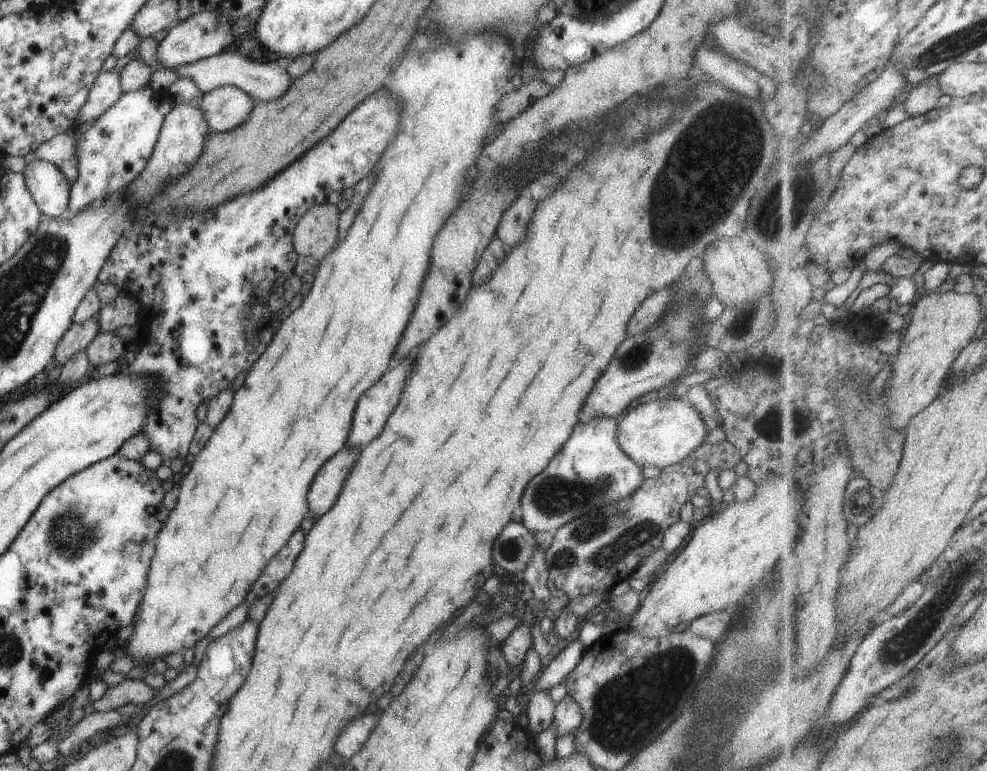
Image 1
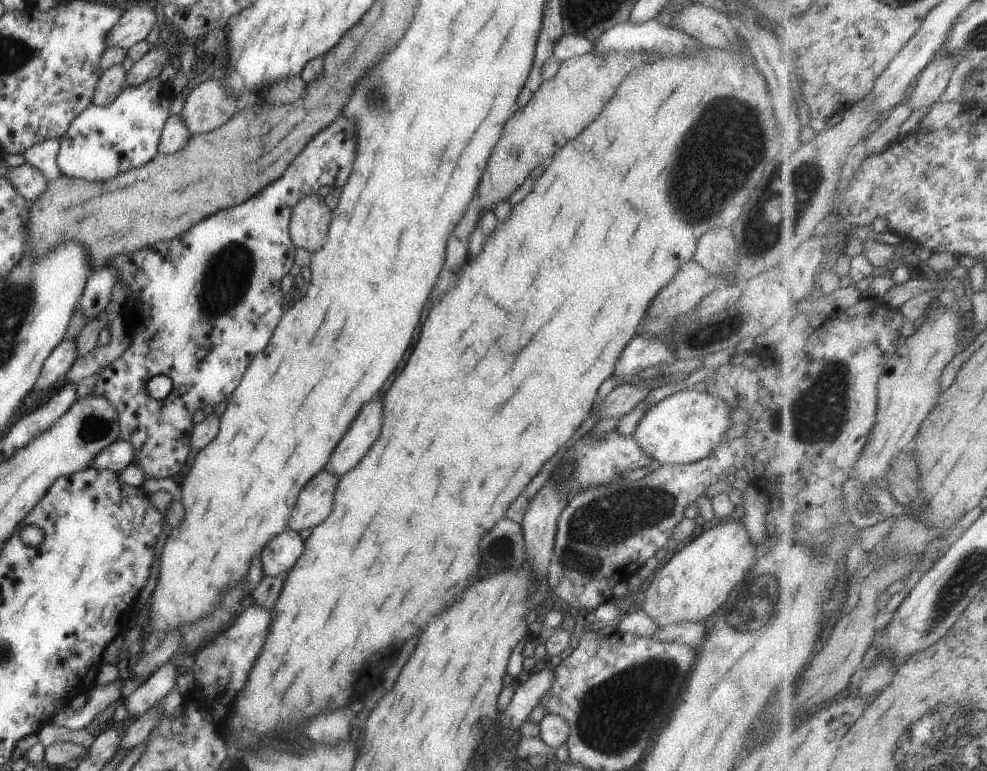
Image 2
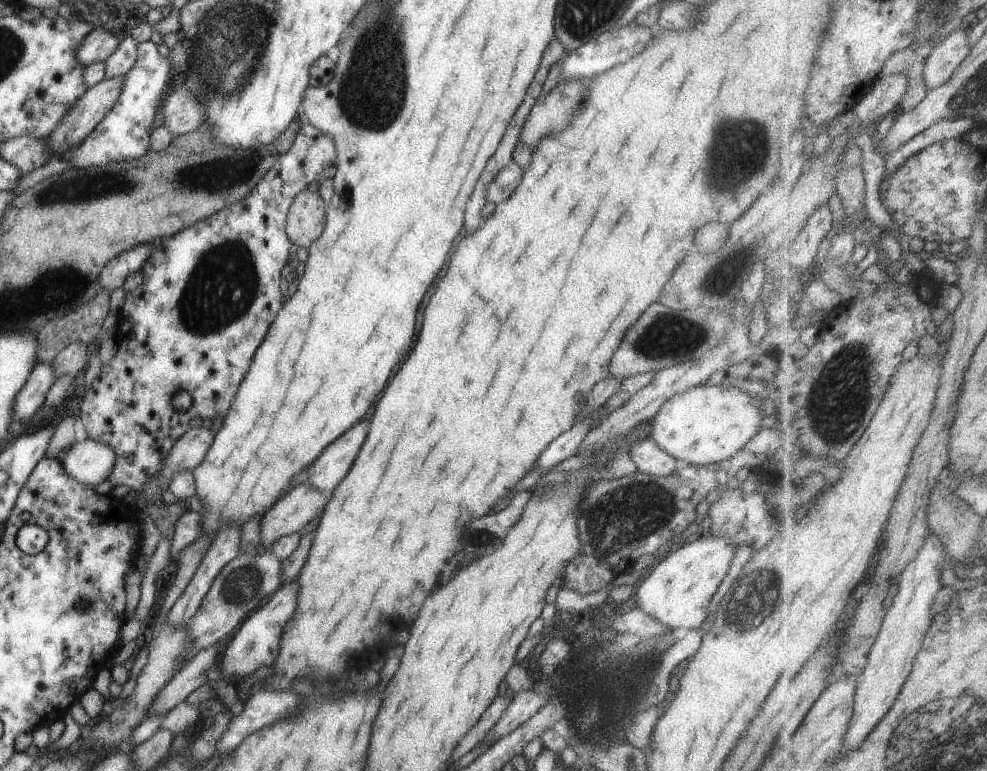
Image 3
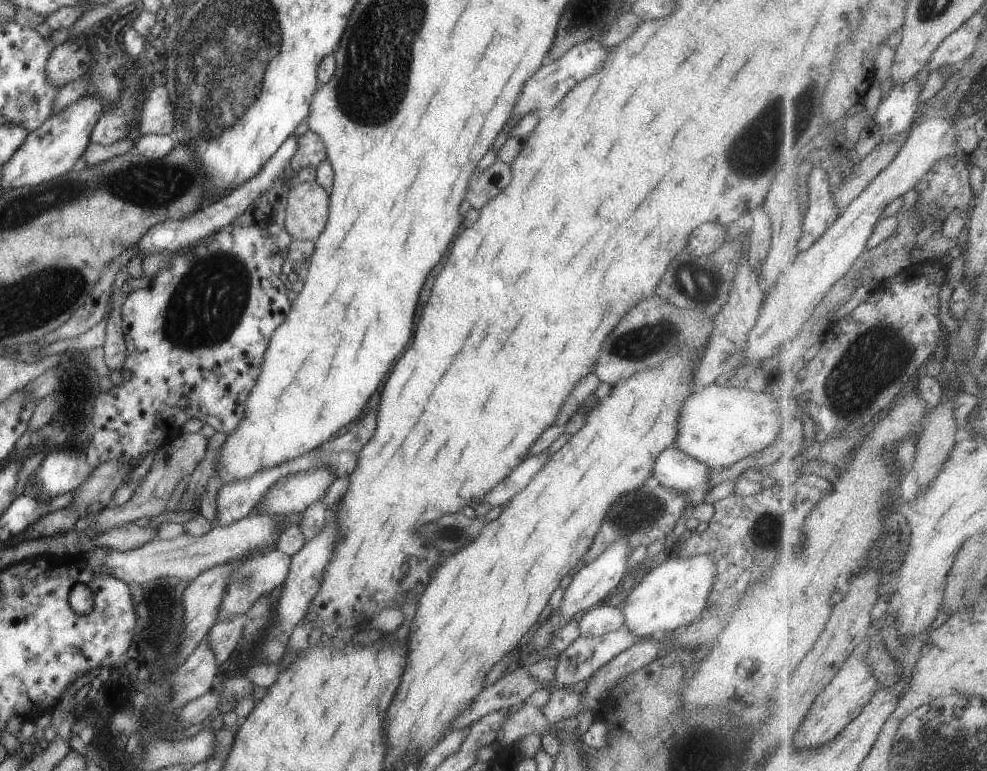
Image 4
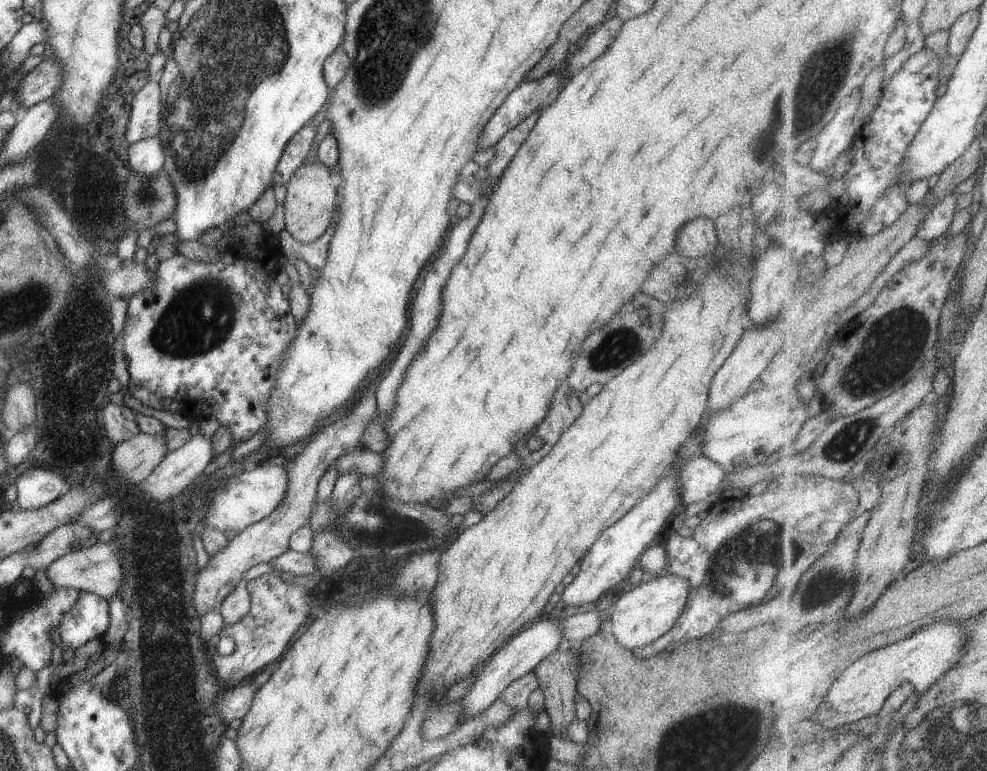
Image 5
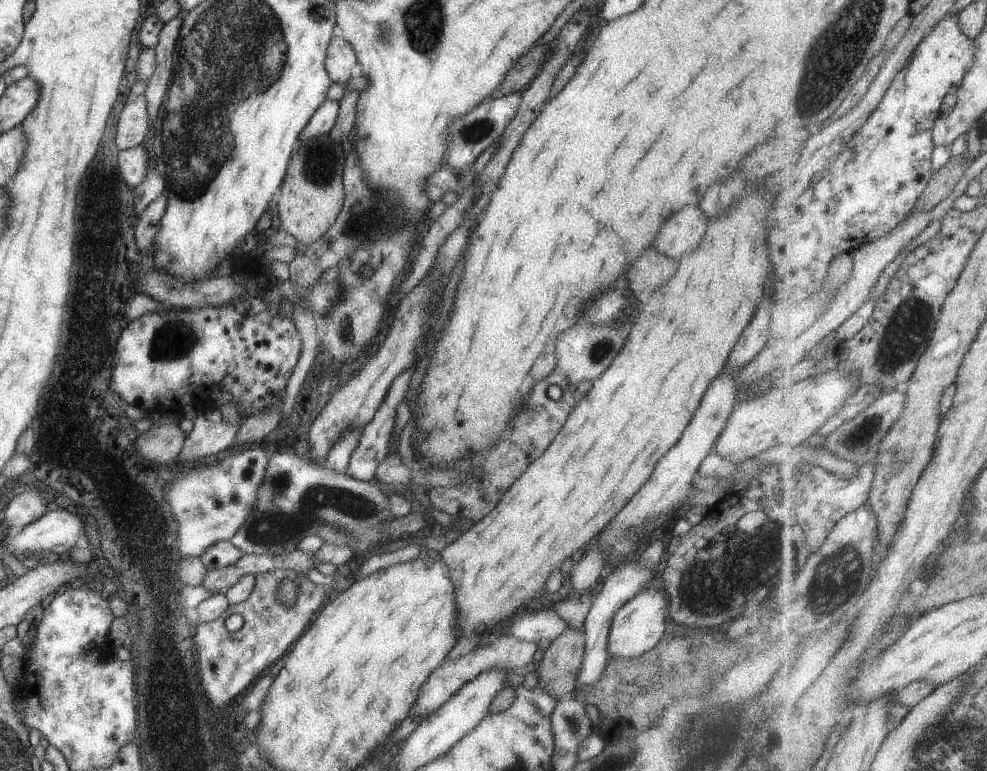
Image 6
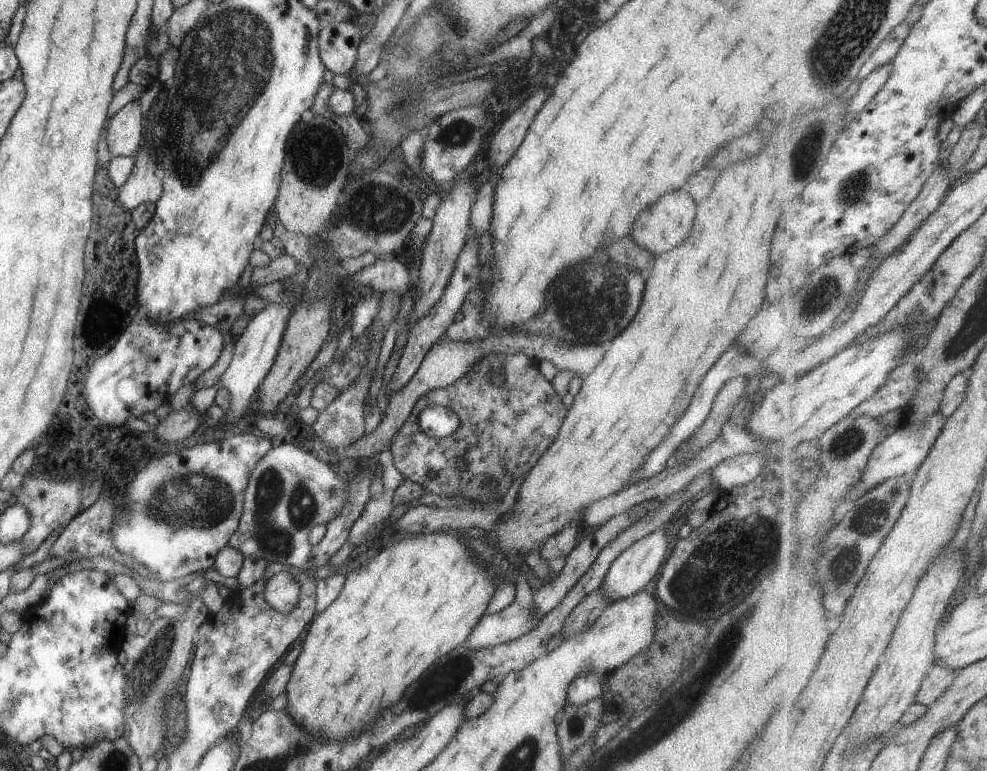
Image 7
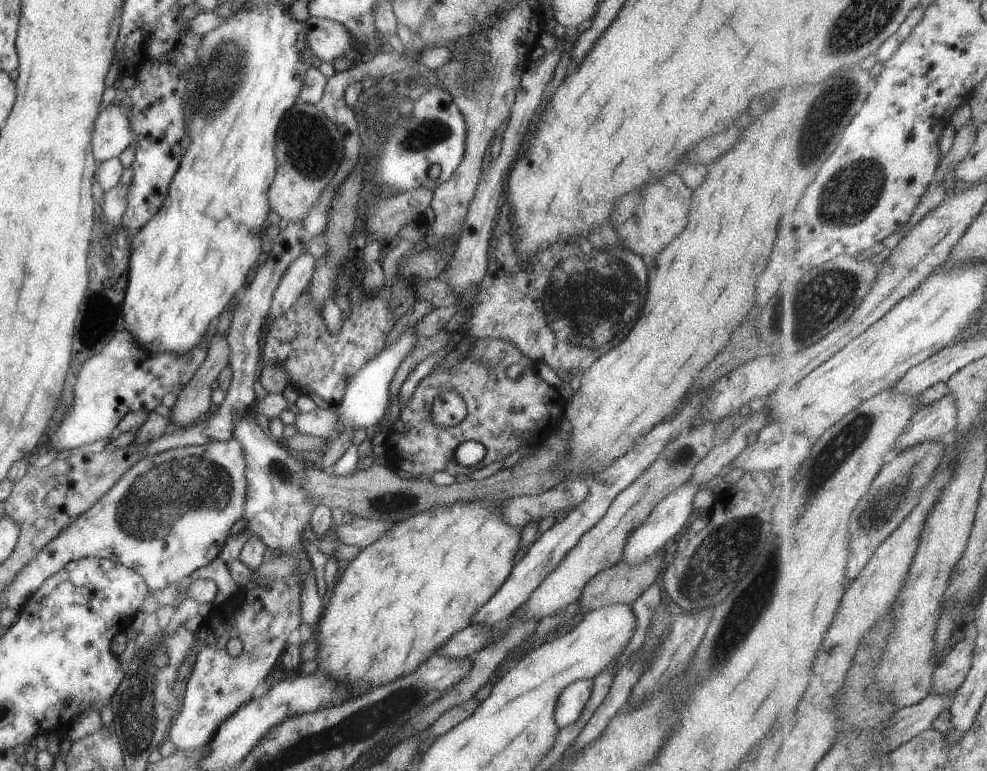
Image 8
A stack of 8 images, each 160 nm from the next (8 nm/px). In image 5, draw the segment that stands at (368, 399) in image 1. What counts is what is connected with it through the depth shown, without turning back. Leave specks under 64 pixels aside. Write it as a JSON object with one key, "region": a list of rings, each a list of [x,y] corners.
{"region":[[[263,462],[253,470],[243,470],[238,476],[221,482],[220,488],[215,490],[204,516],[204,528],[213,527],[223,532],[233,529],[239,532],[267,516],[284,499],[286,488],[286,468],[282,463],[267,465]]]}

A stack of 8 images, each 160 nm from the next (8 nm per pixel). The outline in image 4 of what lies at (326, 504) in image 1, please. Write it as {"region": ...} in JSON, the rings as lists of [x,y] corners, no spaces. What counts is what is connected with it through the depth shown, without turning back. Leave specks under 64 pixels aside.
{"region":[[[247,515],[227,526],[212,526],[209,532],[201,536],[191,536],[187,533],[171,539],[153,539],[130,551],[118,551],[108,547],[100,547],[91,552],[81,553],[84,565],[94,573],[100,572],[122,580],[128,586],[142,585],[155,577],[174,576],[188,583],[205,569],[212,566],[241,559],[256,551],[265,549],[277,535],[276,525],[280,516],[285,515]]]}

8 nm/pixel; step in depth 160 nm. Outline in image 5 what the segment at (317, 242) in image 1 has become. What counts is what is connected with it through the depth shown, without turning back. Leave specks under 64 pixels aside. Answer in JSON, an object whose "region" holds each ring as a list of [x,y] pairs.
{"region":[[[317,160],[312,165],[301,164],[286,184],[284,196],[284,229],[295,239],[308,243],[321,236],[330,225],[335,212],[336,189],[330,183],[331,171]]]}

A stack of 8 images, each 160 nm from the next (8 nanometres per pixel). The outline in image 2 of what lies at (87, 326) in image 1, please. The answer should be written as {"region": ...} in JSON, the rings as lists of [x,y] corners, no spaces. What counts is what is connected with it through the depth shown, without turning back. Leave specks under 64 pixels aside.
{"region":[[[75,338],[59,342],[43,362],[31,389],[42,389],[47,386],[51,388],[52,384],[71,368],[75,352]]]}

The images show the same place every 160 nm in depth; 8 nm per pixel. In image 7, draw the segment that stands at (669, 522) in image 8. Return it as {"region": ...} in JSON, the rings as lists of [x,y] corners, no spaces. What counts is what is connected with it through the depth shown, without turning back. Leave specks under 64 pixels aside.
{"region":[[[663,524],[652,533],[646,534],[613,559],[600,584],[602,595],[607,601],[616,601],[643,590],[644,586],[657,574],[657,570],[665,558],[665,550],[667,550],[664,534],[666,525]]]}

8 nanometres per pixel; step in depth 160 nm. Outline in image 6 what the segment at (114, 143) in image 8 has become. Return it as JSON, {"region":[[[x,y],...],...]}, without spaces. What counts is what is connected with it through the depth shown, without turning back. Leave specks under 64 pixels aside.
{"region":[[[129,94],[119,112],[117,130],[115,130],[115,146],[124,151],[142,143],[150,129],[146,111],[146,100],[143,95]]]}

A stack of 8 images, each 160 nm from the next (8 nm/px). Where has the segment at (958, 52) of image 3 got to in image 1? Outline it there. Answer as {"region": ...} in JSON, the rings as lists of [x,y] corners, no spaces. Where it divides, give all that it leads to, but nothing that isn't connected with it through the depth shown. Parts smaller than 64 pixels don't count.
{"region":[[[929,77],[925,82],[910,87],[904,98],[907,114],[910,117],[918,117],[936,109],[941,94],[943,92],[936,77]]]}

